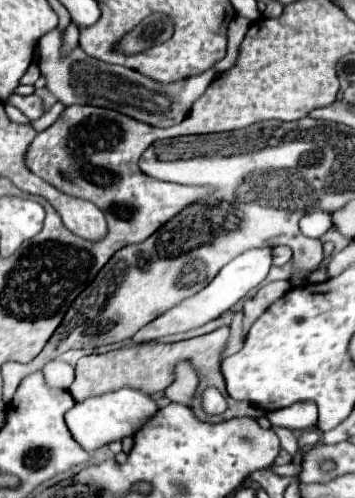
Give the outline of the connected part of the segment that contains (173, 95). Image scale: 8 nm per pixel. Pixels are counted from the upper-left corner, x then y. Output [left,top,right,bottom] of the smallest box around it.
[31,16,249,132]

